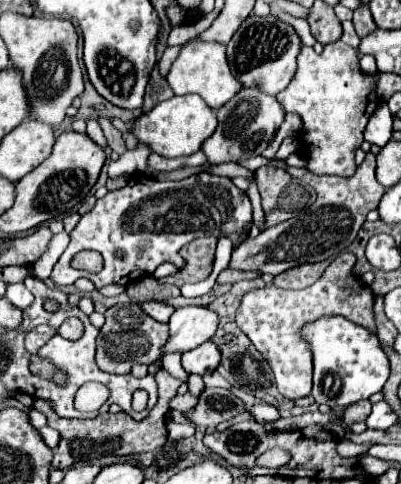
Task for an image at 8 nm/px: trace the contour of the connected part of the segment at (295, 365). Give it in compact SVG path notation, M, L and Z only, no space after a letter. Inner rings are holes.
M341 252L325 268L321 278L303 290L283 290L275 284L267 284L265 288L243 294L237 308L237 328L245 332L253 346L265 356L275 374L277 388L285 398L297 400L311 394L311 346L301 336L303 324L317 320L317 316L343 316L353 324L359 324L377 334L373 316L375 294L353 274L355 262L357 258L353 252Z

